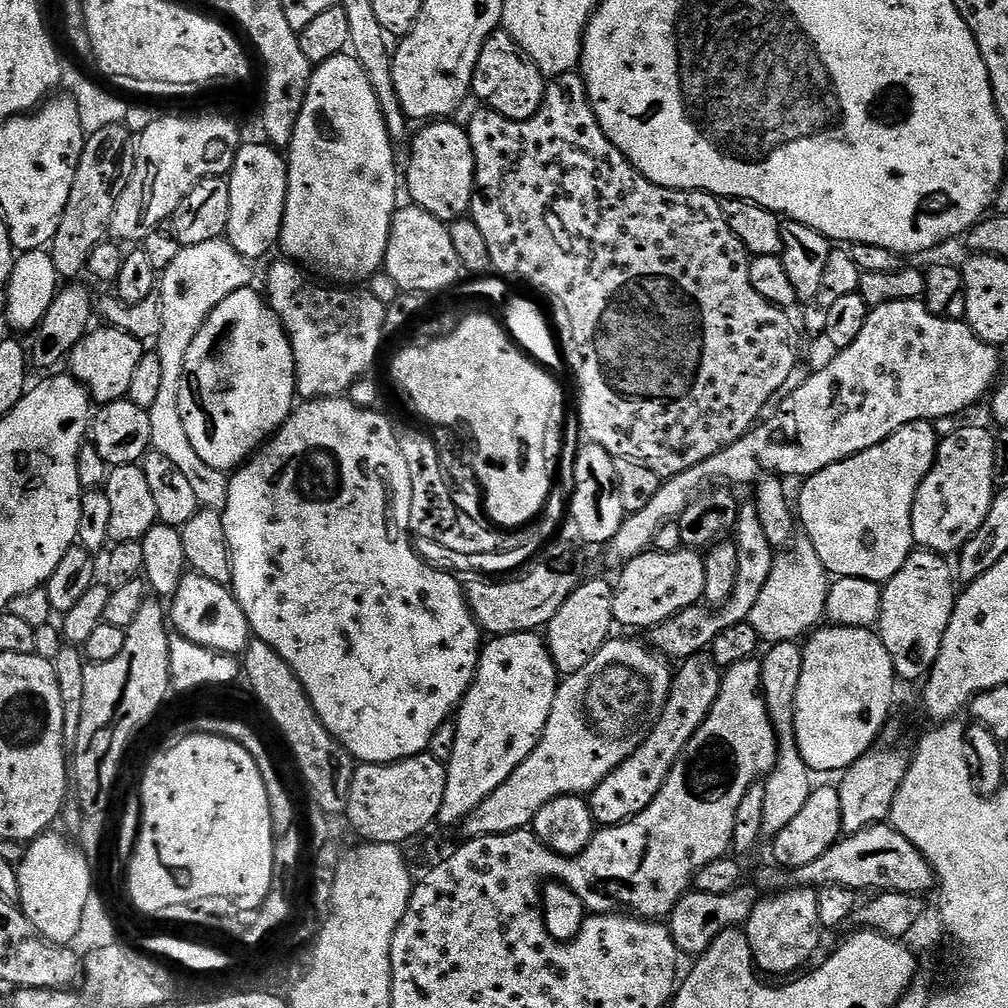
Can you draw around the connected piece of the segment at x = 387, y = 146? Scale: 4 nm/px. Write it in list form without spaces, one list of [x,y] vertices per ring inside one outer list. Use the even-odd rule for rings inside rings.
[[[341,54],[326,62],[315,65],[310,82],[310,90],[306,94],[306,102],[302,106],[302,114],[298,118],[298,126],[294,130],[292,145],[286,150],[288,161],[288,193],[286,194],[286,210],[284,225],[280,231],[279,247],[284,248],[283,255],[293,262],[299,262],[305,269],[311,270],[317,277],[328,282],[339,282],[344,286],[356,286],[368,282],[376,272],[384,267],[386,246],[390,242],[390,226],[392,215],[395,214],[396,201],[396,152],[392,140],[386,130],[386,122],[382,110],[378,106],[378,98],[374,98],[374,86],[370,86],[370,78],[366,78],[366,70],[351,54]]]

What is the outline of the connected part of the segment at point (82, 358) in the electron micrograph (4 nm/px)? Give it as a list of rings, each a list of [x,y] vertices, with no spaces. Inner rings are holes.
[[[103,327],[85,331],[84,337],[66,357],[67,371],[87,388],[89,396],[100,406],[127,397],[134,370],[138,370],[138,362],[146,355],[145,345],[138,338],[126,334],[126,330]]]

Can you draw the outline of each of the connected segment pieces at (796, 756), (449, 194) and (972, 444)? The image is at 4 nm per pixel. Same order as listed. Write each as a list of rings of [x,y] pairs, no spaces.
[[[778,642],[767,645],[768,653],[760,660],[762,688],[768,717],[776,732],[776,764],[763,781],[766,803],[762,817],[764,836],[777,836],[806,806],[814,787],[812,772],[804,761],[805,753],[796,745],[796,699],[798,698],[798,678],[802,678],[804,649],[796,642]]]
[[[447,119],[428,122],[423,125],[420,133],[413,135],[410,140],[412,153],[408,156],[408,196],[415,207],[434,214],[434,218],[451,222],[465,219],[472,206],[472,194],[476,186],[476,163],[474,150],[470,146],[467,131],[455,122]]]
[[[960,428],[948,437],[941,439],[936,445],[936,461],[926,474],[918,494],[914,498],[914,540],[925,552],[936,552],[948,558],[959,553],[978,534],[982,522],[986,522],[986,514],[990,514],[992,497],[998,489],[994,482],[994,450],[996,449],[995,435],[984,428]]]

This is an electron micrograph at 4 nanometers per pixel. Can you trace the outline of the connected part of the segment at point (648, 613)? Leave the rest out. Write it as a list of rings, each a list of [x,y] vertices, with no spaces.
[[[649,550],[628,561],[619,569],[620,577],[614,580],[614,618],[619,627],[657,628],[674,614],[687,608],[697,607],[704,599],[706,590],[706,566],[704,557],[696,550],[681,550],[679,552],[658,552]]]

